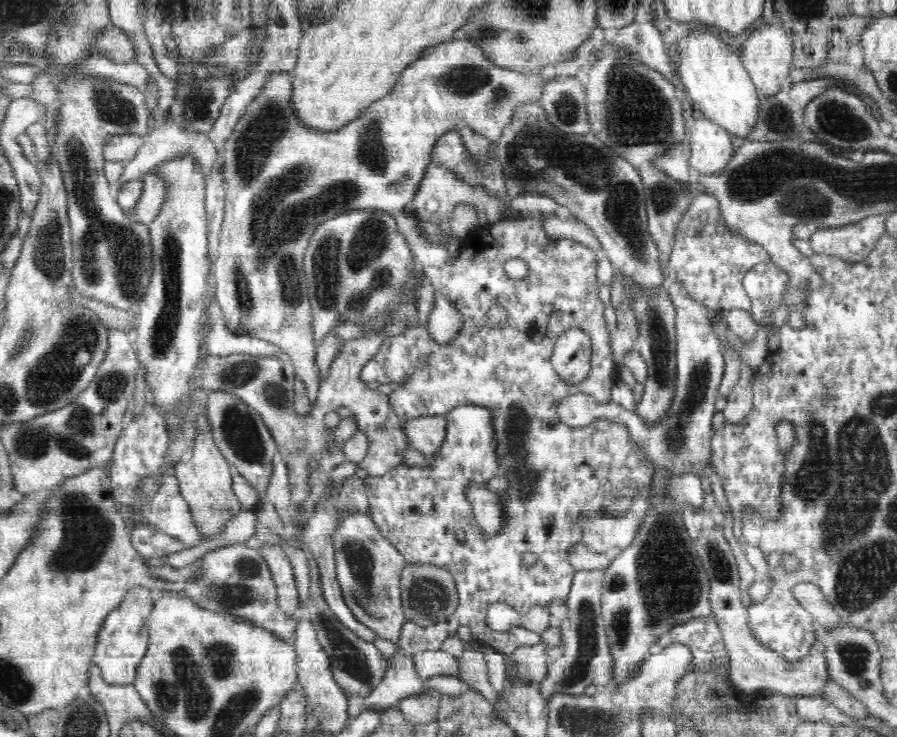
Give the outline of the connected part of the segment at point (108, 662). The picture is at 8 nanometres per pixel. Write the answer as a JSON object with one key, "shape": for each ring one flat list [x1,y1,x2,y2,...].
{"shape":[[142,586,134,587,126,593,118,608,108,613,98,631,95,653,92,663,101,672,101,677,112,684,133,684,137,668,149,646,147,627,157,594]]}

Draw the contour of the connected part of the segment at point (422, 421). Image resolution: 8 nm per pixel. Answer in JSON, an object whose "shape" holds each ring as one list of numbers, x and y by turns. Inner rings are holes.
{"shape":[[426,415,404,421,404,433,409,447,425,456,433,456,441,450,446,436,447,418,442,415]]}

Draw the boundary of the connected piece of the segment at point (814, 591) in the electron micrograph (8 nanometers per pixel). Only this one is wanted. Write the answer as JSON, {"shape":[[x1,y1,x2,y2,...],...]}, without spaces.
{"shape":[[811,582,798,583,792,588,792,595,801,607,811,614,816,633,823,635,825,630,842,625,839,613,824,598,824,594,815,584]]}

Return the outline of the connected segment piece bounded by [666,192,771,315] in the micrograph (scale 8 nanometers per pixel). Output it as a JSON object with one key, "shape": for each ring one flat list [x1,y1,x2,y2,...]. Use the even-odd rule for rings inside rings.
{"shape":[[704,192,684,210,666,270,670,283,682,283,694,301,721,315,736,308,751,311,752,302,743,285,744,275,756,264,766,264,770,260,758,243,736,235,726,227,718,199]]}

